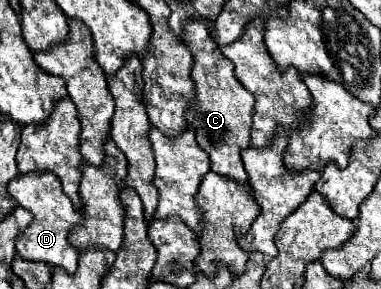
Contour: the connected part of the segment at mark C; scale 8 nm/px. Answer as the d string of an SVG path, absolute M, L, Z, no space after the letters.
M187 18L183 22L183 42L193 54L191 80L195 84L195 100L187 108L187 124L195 130L197 144L209 154L211 170L217 174L227 174L237 182L247 184L247 174L241 160L241 150L249 146L251 116L253 116L253 96L235 78L233 62L225 58L219 46L211 38L213 22L205 18Z

